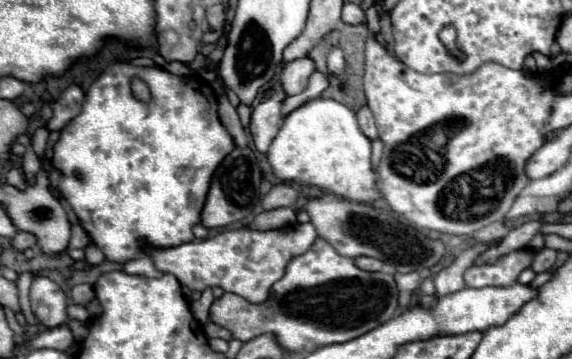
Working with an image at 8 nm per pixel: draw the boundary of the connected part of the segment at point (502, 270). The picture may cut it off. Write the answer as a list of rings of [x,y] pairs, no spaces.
[[[518,249],[514,253],[508,253],[500,257],[492,265],[480,265],[480,267],[468,267],[464,273],[464,281],[468,287],[508,287],[514,285],[518,275],[530,267],[534,253],[528,249]]]

